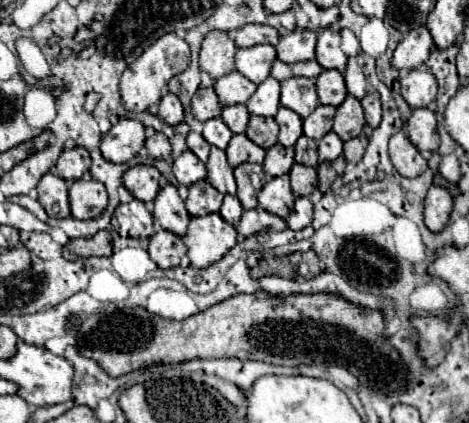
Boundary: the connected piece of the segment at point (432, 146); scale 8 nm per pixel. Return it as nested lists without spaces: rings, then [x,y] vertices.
[[[416,108],[408,118],[408,136],[420,152],[436,152],[440,136],[436,132],[436,114],[430,108]]]

